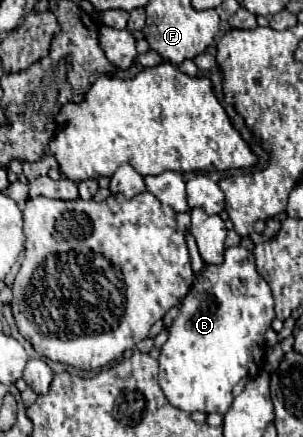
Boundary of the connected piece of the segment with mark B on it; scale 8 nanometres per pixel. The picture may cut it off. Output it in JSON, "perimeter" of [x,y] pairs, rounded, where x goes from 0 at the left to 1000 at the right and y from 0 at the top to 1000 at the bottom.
{"perimeter":[[[799,563],[746,568],[733,604],[680,604],[640,641],[627,668],[594,696],[594,714],[554,755],[554,778],[528,801],[528,888],[554,920],[607,943],[739,947],[766,929],[766,888],[832,856],[851,856],[871,833],[878,778],[871,764],[904,732],[904,682],[884,645],[845,618],[838,581]]]}

